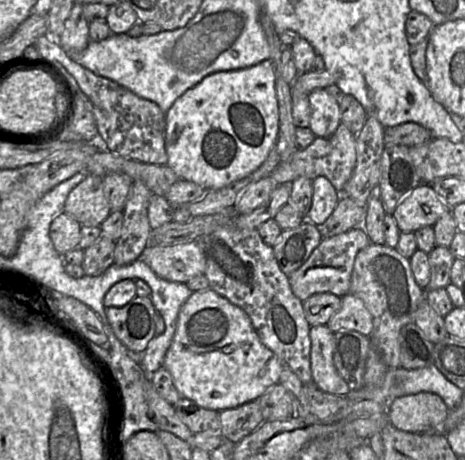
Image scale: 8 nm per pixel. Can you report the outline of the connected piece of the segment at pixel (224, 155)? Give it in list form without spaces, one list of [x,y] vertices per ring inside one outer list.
[[[267,59],[247,68],[213,73],[185,91],[165,113],[166,165],[180,179],[198,184],[206,190],[223,188],[256,171],[275,146],[279,133],[275,82],[273,62]]]

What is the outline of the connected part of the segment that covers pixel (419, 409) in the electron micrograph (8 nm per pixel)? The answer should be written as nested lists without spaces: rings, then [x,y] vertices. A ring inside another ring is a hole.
[[[419,392],[396,398],[388,407],[389,422],[397,429],[423,433],[438,427],[447,417],[442,398],[430,392]]]

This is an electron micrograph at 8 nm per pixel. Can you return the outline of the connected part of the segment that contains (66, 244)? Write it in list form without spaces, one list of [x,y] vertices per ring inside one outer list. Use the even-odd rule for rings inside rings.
[[[63,212],[51,225],[49,236],[56,251],[64,256],[67,252],[79,247],[82,225],[72,216]]]

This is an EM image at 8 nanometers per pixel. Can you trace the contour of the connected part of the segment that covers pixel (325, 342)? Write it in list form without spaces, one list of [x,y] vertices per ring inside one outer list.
[[[317,325],[310,328],[309,337],[313,384],[326,393],[346,396],[350,389],[333,362],[334,333],[327,325]]]

